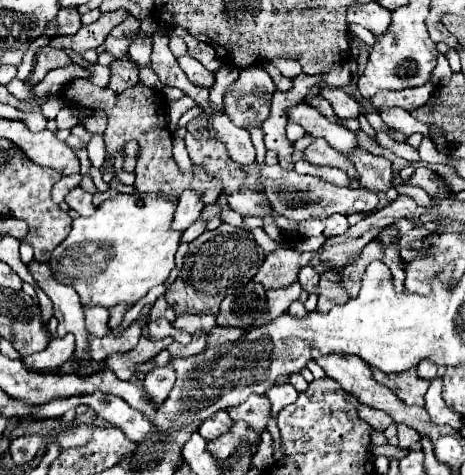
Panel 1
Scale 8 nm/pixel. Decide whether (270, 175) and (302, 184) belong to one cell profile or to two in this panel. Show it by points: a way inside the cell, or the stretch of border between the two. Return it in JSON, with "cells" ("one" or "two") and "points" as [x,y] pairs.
{"cells":"one","points":[[286,178]]}

